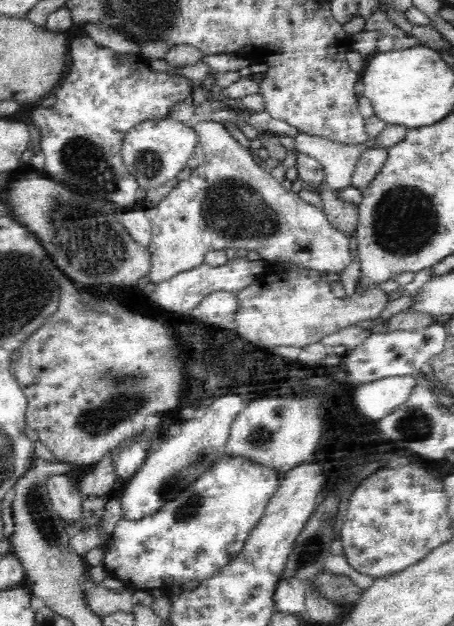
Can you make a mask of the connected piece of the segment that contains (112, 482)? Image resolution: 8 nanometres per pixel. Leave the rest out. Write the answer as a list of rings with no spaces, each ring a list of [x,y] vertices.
[[[112,452],[105,453],[100,461],[96,462],[96,467],[92,473],[80,477],[77,485],[83,499],[86,497],[109,497],[116,487],[118,477],[114,469],[114,457]]]

